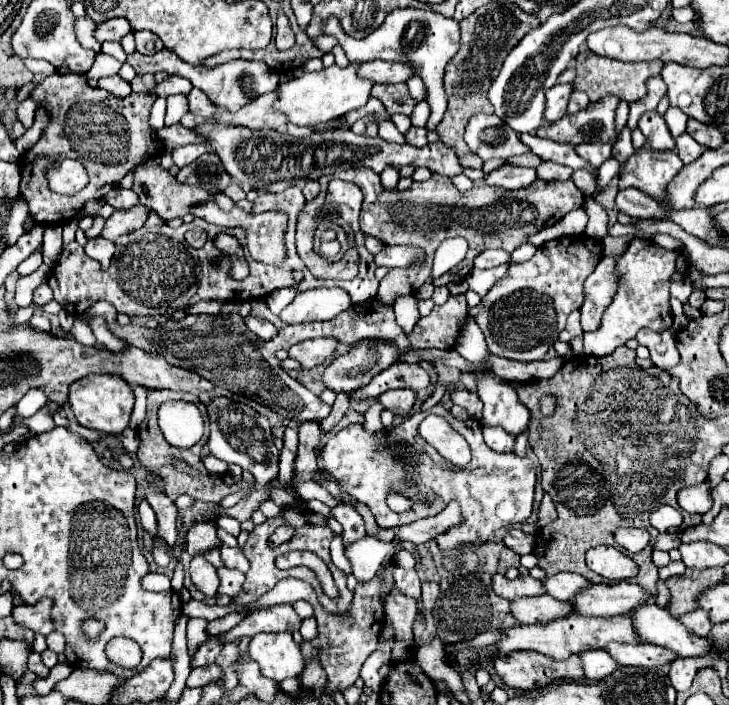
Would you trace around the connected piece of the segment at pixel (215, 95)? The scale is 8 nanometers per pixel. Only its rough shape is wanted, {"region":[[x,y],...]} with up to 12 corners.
{"region":[[168,49],[150,71],[190,79],[216,105],[238,111],[278,85],[266,63],[234,59],[214,69]]}

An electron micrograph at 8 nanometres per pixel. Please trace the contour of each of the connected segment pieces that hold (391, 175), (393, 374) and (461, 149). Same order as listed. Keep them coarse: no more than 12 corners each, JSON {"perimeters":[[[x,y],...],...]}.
{"perimeters":[[[386,165],[380,179],[384,187],[396,187],[398,167]],[[396,361],[356,397],[376,399],[388,389],[422,391],[430,375],[416,363]],[[510,3],[478,7],[460,23],[446,65],[448,109],[436,133],[464,167],[482,169],[464,131],[494,113],[488,87],[540,21]]]}

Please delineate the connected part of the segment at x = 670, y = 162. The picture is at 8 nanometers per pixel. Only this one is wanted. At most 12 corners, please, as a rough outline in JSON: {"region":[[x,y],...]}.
{"region":[[642,147],[620,167],[620,189],[662,199],[682,169],[676,151]]}

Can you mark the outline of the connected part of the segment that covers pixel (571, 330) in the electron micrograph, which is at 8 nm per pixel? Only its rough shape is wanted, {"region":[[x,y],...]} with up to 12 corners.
{"region":[[572,311],[560,341],[570,341],[582,335],[580,311]]}

